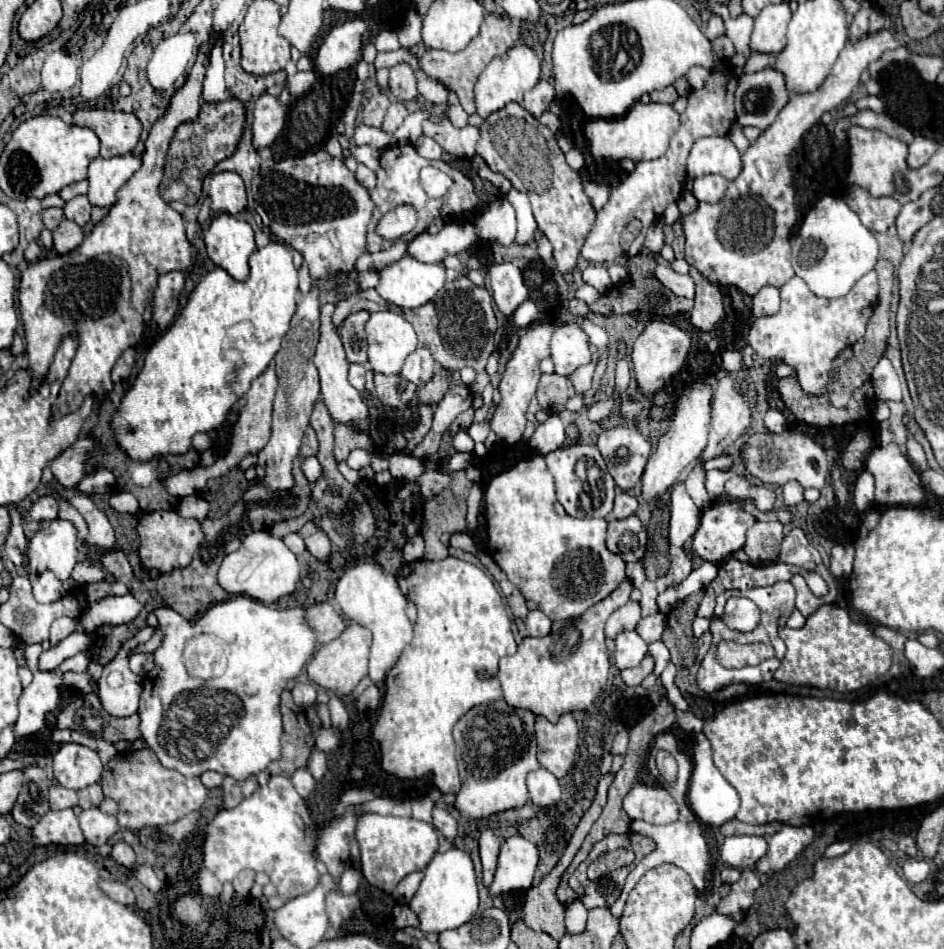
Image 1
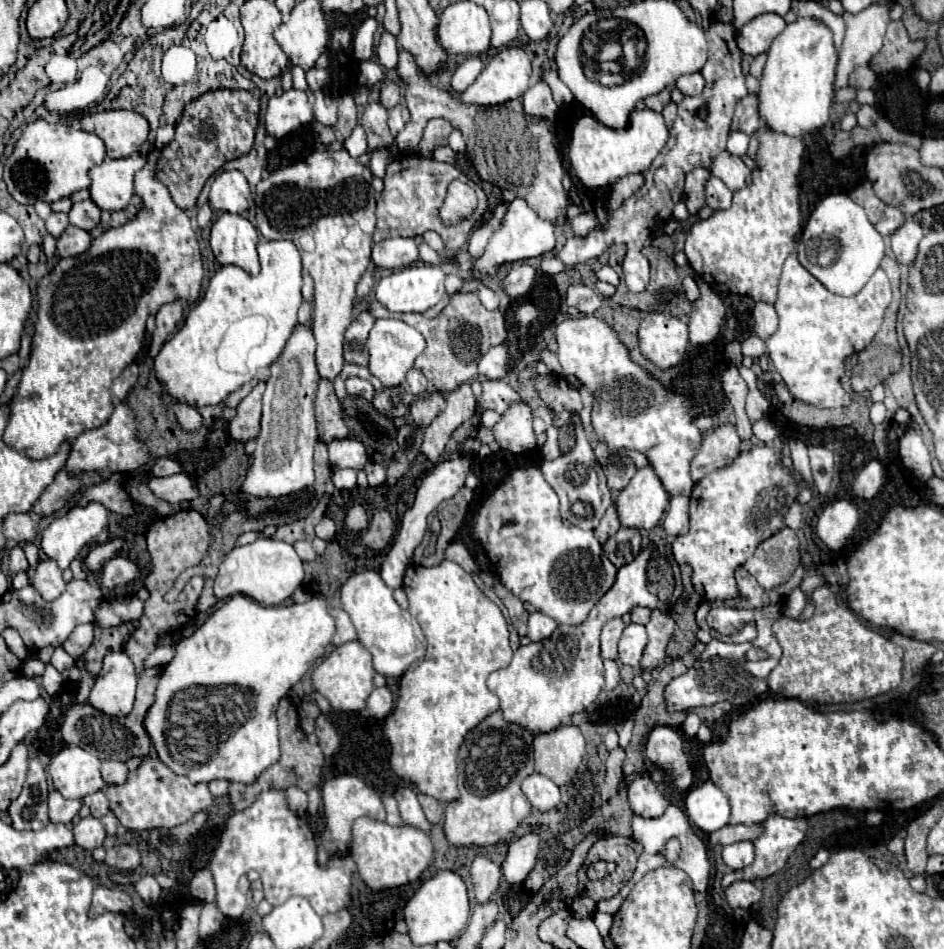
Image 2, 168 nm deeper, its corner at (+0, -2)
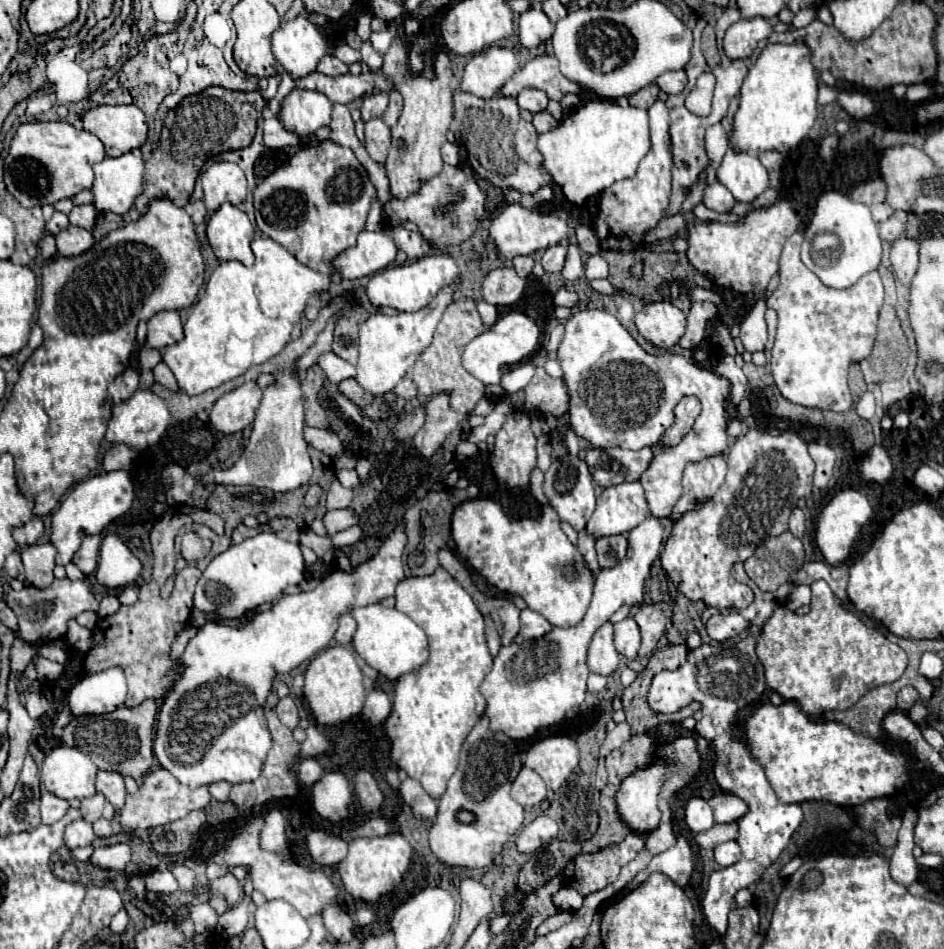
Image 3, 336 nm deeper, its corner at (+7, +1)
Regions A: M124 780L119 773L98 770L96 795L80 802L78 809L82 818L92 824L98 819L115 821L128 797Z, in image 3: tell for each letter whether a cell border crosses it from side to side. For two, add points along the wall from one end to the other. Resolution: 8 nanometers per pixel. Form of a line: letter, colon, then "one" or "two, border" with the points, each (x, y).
A: two, border (96, 792), (100, 792), (106, 798), (116, 814)

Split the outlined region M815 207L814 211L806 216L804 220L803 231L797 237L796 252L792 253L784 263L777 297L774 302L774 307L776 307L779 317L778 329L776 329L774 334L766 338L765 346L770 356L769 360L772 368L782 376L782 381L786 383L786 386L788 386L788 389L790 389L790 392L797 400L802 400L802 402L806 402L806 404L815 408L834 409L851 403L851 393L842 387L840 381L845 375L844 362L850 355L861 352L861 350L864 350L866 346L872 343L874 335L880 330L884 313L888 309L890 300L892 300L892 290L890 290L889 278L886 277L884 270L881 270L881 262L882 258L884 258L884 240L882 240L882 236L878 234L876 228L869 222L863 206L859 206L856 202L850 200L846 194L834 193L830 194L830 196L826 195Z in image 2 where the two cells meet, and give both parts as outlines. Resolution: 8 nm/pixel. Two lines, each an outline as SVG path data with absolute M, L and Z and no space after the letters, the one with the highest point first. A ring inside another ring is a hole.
M846 194L826 195L815 207L814 211L806 216L803 231L797 237L795 251L800 265L833 294L842 297L855 296L868 283L875 270L881 267L884 258L884 240L869 222L863 206L850 200Z
M796 252L792 253L792 255L787 258L782 269L778 293L774 302L774 307L776 307L776 312L779 317L778 329L776 329L774 334L771 334L770 336L768 336L768 338L766 338L765 346L767 348L767 353L770 356L769 360L771 361L772 368L778 371L780 376L782 376L782 381L786 383L786 386L788 386L788 389L790 389L790 392L793 396L795 396L795 398L797 398L797 400L802 400L802 402L806 402L806 404L808 405L812 405L815 408L821 409L834 409L847 406L849 405L849 403L851 403L851 393L849 393L842 387L840 381L845 375L844 362L845 360L847 360L846 358L850 357L850 355L861 352L861 350L864 350L866 346L869 346L872 343L874 335L876 335L878 330L880 330L881 324L883 322L884 313L886 313L886 310L888 309L890 300L892 300L892 290L890 290L889 278L886 277L886 273L884 272L884 270L881 270L881 267L875 270L870 280L868 280L868 283L864 285L864 288L862 288L862 290L860 290L858 294L850 297L842 297L833 294L833 292L830 292L828 289L824 288L824 286L822 286L822 284L820 284L820 282L818 282L818 280L816 280L816 278L814 278L814 276L812 276L812 274L810 274L808 270L802 267L797 258Z

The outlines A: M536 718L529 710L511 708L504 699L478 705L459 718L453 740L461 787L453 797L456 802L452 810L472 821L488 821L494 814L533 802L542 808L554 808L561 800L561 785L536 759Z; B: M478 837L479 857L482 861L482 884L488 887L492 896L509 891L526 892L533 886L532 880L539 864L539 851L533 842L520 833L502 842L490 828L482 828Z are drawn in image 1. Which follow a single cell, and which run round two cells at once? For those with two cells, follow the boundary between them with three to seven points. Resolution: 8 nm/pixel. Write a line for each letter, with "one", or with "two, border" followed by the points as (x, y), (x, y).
A: two, border (539, 767), (532, 770), (525, 777), (530, 803)
B: two, border (502, 842), (498, 851), (492, 881), (488, 887)

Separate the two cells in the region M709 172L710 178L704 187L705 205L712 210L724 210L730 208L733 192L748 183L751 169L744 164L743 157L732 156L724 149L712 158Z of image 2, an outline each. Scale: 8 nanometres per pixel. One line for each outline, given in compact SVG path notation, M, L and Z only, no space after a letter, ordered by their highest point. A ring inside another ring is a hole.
M728 150L719 151L712 158L710 175L720 178L732 192L741 190L748 183L751 169L743 162L743 157L732 156Z
M710 175L704 187L704 198L705 205L710 206L712 210L724 210L730 208L733 192L720 178Z

